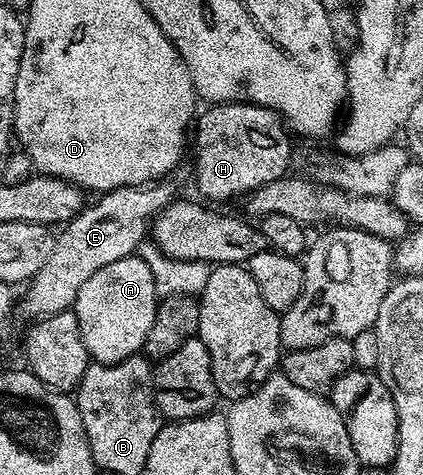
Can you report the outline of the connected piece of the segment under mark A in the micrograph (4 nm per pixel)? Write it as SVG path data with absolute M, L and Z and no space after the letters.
M139 255L124 257L95 271L79 287L73 312L80 337L90 358L100 365L114 365L138 354L151 329L158 307L159 294L154 287L151 269Z

